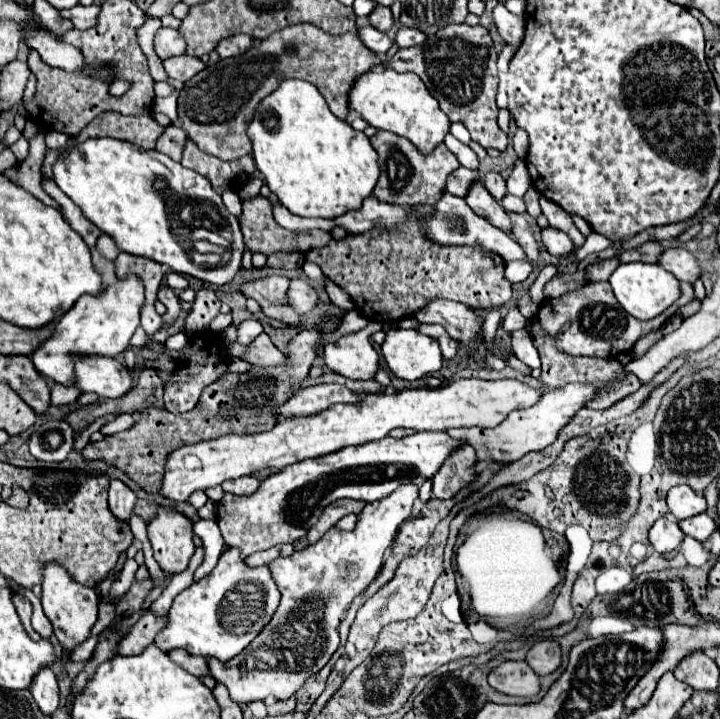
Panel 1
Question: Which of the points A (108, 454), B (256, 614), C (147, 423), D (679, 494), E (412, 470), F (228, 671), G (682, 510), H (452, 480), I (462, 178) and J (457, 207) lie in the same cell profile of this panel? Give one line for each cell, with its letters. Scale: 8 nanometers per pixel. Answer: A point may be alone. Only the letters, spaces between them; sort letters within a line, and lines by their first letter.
A C
B
D G
E
F
H
I
J

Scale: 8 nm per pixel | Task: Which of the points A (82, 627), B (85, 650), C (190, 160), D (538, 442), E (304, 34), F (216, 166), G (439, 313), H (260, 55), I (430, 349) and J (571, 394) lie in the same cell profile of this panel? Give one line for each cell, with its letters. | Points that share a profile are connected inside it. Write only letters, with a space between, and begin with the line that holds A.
A
B
C F
D J
E H
G
I

